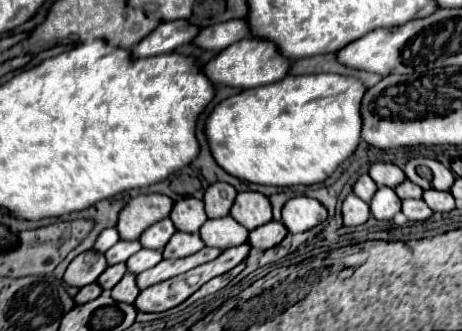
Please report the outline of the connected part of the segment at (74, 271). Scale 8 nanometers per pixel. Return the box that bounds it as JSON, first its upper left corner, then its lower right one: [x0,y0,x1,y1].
[64,250,108,288]

